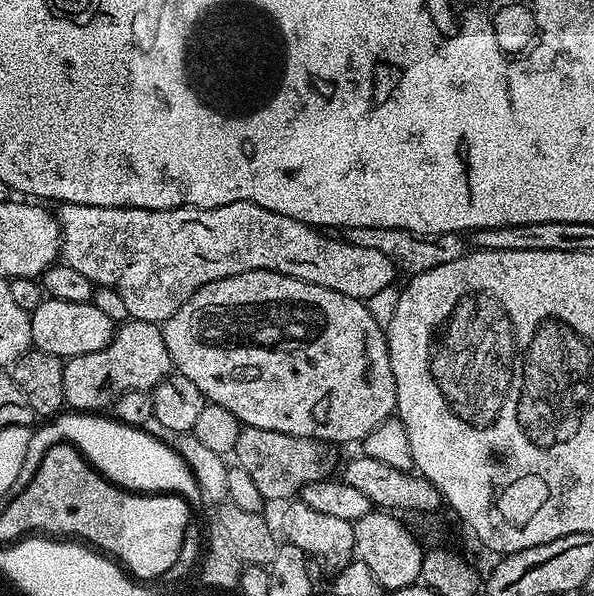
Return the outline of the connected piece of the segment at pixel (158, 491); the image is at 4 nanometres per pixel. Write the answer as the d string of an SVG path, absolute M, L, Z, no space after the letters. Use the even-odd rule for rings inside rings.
M62 414L51 419L43 428L35 427L31 434L28 454L25 455L22 476L29 478L38 472L38 452L50 448L50 452L66 450L86 464L107 488L124 490L131 495L143 494L149 499L179 499L191 510L203 503L194 475L186 463L178 457L177 451L161 444L146 430L119 422L117 419L105 420L102 414Z

